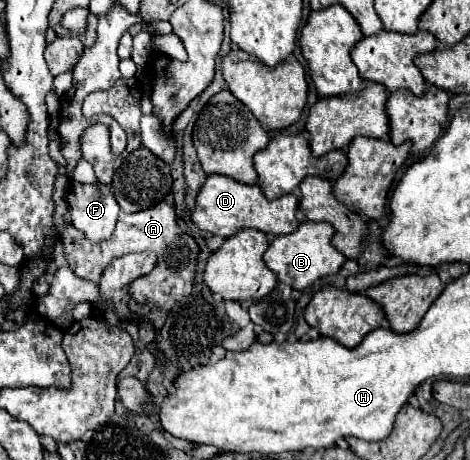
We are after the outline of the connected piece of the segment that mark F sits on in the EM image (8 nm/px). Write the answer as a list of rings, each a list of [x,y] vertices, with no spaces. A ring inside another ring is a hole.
[[[70,183],[66,191],[66,203],[72,225],[84,231],[92,243],[110,239],[120,213],[110,185]]]

